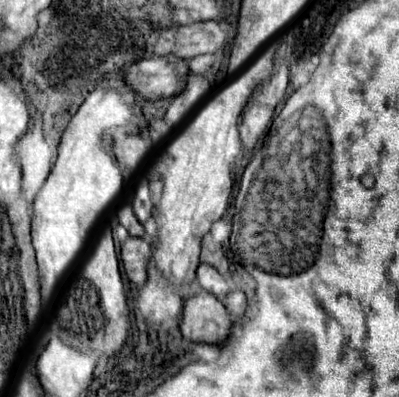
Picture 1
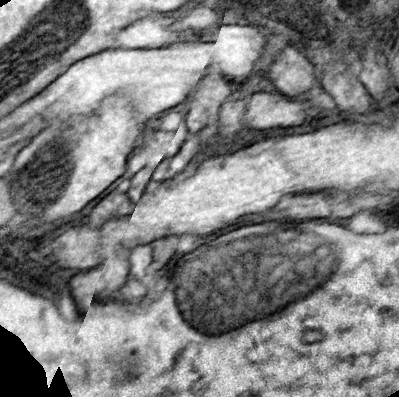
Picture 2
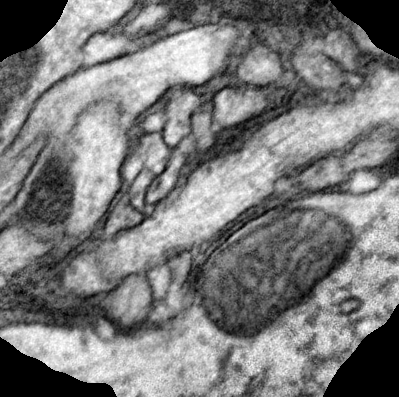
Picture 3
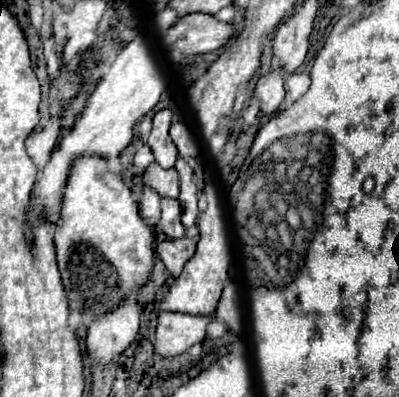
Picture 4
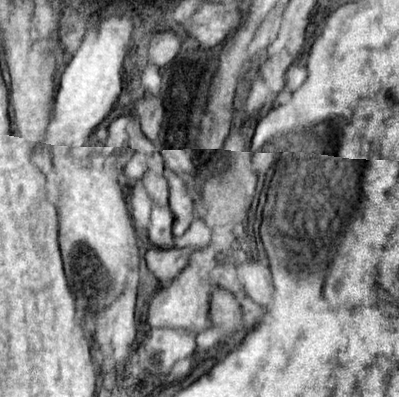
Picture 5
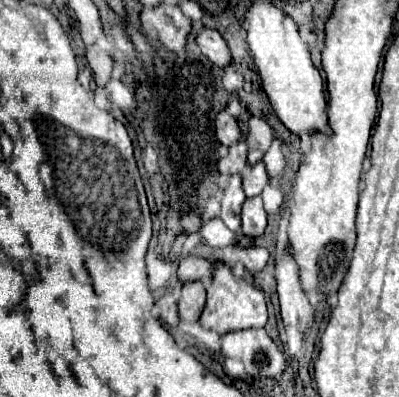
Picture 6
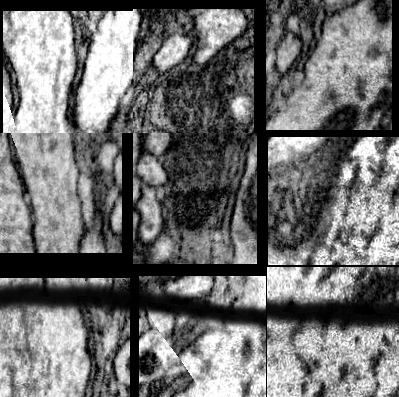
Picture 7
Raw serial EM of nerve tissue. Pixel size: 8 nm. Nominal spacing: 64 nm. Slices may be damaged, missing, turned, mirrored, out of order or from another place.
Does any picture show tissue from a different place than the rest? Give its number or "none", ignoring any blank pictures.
none

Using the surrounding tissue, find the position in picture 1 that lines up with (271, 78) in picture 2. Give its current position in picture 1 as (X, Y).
(158, 95)

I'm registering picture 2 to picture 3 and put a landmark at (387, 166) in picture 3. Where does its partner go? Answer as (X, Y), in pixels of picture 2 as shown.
(392, 214)

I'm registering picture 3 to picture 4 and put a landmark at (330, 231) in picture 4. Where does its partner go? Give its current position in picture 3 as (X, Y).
(297, 316)

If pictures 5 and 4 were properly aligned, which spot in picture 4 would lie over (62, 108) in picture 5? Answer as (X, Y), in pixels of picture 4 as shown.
(102, 101)

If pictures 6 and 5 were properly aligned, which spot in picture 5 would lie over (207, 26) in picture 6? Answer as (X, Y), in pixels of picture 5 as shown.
(176, 24)

